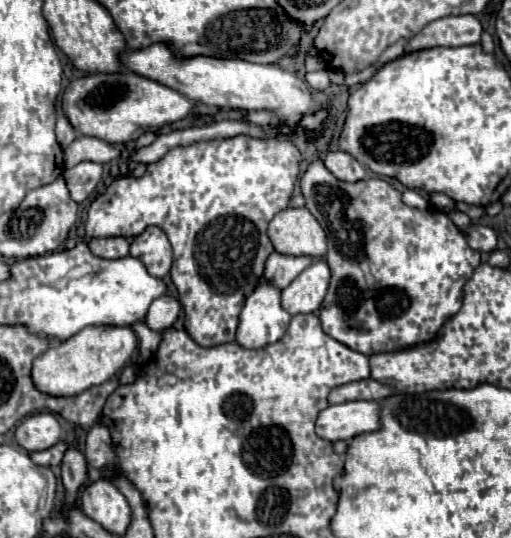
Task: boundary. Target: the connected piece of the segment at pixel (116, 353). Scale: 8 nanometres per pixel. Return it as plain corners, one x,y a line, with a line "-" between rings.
88,326
66,342
50,346
32,362
30,378
34,386
48,396
78,396
92,386
100,386
116,376
136,350
136,334
128,328

